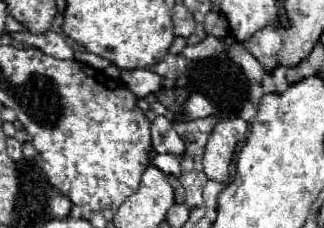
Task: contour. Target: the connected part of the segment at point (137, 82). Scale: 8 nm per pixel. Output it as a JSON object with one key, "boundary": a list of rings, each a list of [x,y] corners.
{"boundary":[[[133,69],[129,73],[121,75],[121,81],[139,97],[147,97],[149,93],[155,93],[161,89],[161,81],[163,77],[153,73],[151,69]]]}

